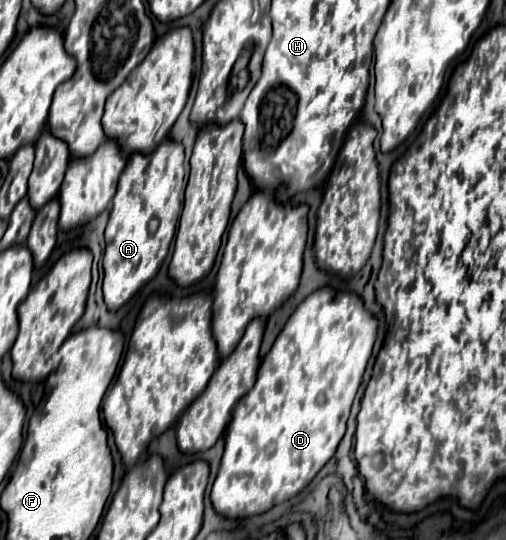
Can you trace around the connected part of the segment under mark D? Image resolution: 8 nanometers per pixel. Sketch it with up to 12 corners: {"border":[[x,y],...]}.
{"border":[[300,302],[234,406],[228,518],[306,488],[346,432],[378,320]]}

